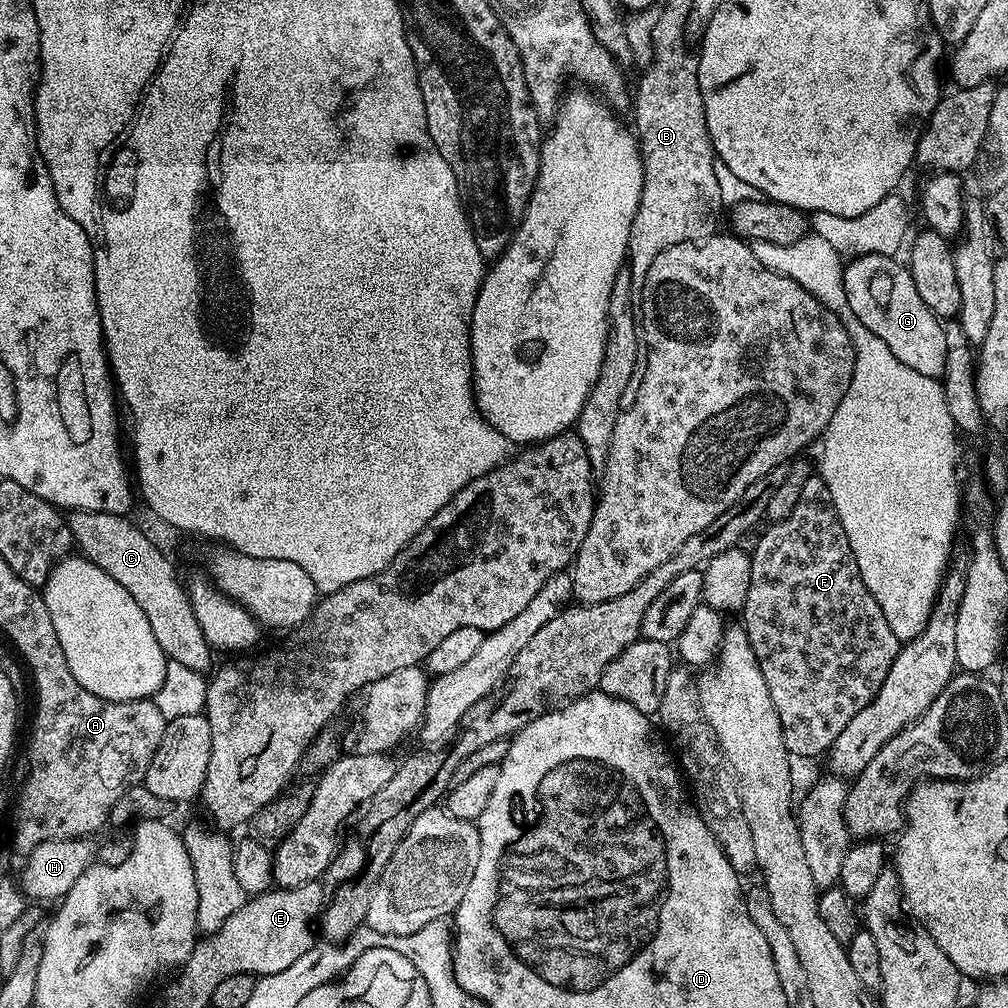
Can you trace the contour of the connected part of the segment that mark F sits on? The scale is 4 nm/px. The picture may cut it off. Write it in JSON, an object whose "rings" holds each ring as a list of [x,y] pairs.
{"rings":[[[813,474],[806,486],[802,486],[802,494],[798,494],[798,502],[794,510],[785,520],[778,520],[767,525],[769,528],[760,536],[756,549],[751,549],[752,569],[750,570],[750,594],[746,594],[746,602],[742,609],[742,626],[754,646],[754,654],[758,658],[758,666],[762,666],[762,678],[766,678],[766,686],[770,690],[770,698],[774,702],[774,710],[778,710],[778,718],[782,722],[782,738],[786,742],[786,750],[793,757],[820,756],[831,749],[834,738],[842,734],[844,727],[850,723],[850,718],[862,710],[878,694],[894,658],[900,653],[902,642],[890,630],[890,622],[886,622],[886,614],[882,614],[882,606],[866,590],[866,582],[862,582],[862,574],[858,570],[858,562],[854,558],[854,550],[850,550],[850,538],[846,538],[846,530],[842,530],[842,522],[834,510],[834,502],[830,498],[830,490],[819,474]]]}

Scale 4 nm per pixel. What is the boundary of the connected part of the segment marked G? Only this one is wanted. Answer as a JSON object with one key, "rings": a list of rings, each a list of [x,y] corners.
{"rings":[[[878,254],[849,259],[844,265],[848,305],[866,330],[874,330],[874,334],[894,350],[894,358],[898,358],[898,362],[906,362],[906,366],[910,366],[910,370],[918,370],[918,374],[939,377],[944,371],[950,337],[940,325],[943,324],[941,317],[934,315],[930,306],[922,302],[911,271],[898,261]]]}

